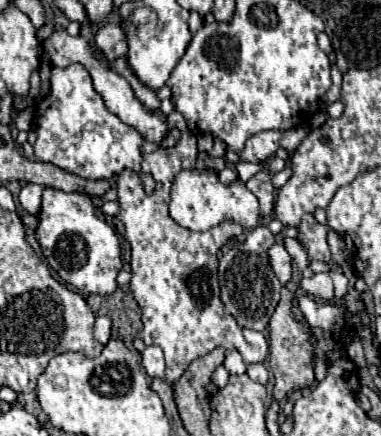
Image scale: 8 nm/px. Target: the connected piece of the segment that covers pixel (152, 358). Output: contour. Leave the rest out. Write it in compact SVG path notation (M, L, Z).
M150 345L142 351L142 367L146 369L148 377L152 379L164 379L164 357L162 349L156 345Z

